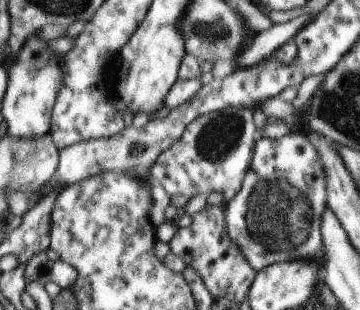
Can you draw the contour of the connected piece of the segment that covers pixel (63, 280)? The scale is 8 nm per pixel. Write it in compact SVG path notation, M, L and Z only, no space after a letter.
M46 251L38 253L28 262L26 268L27 283L50 283L53 281L58 284L61 289L68 289L78 281L80 273L74 265L64 261L51 261Z

